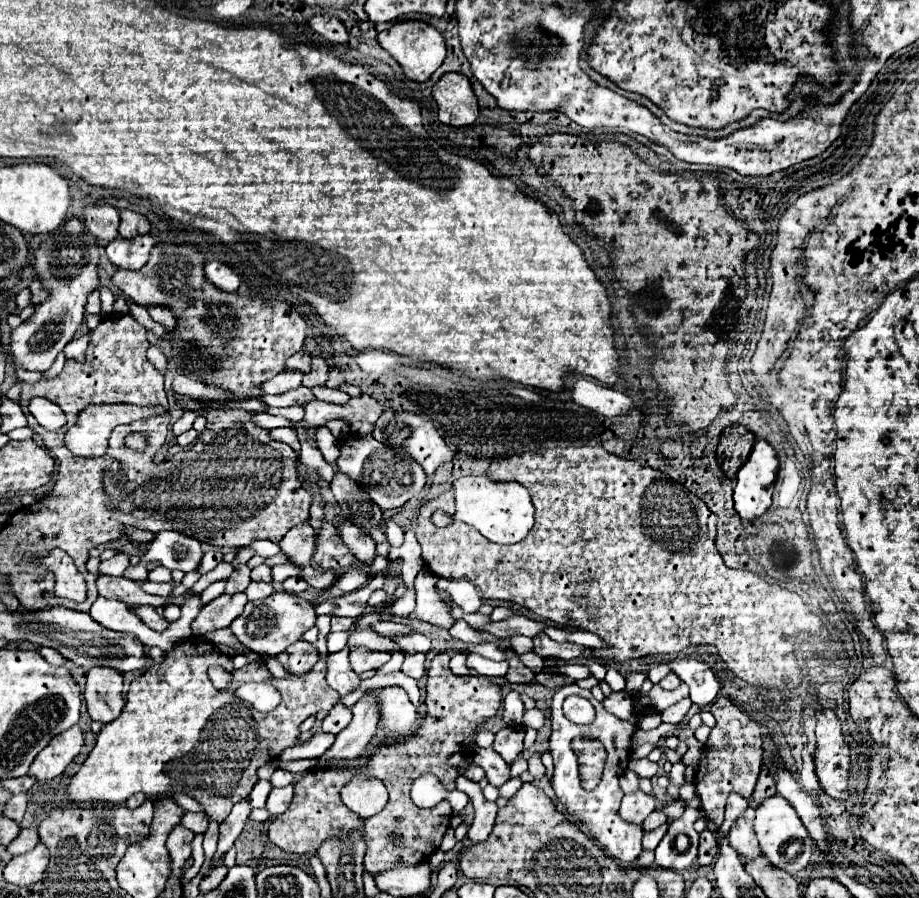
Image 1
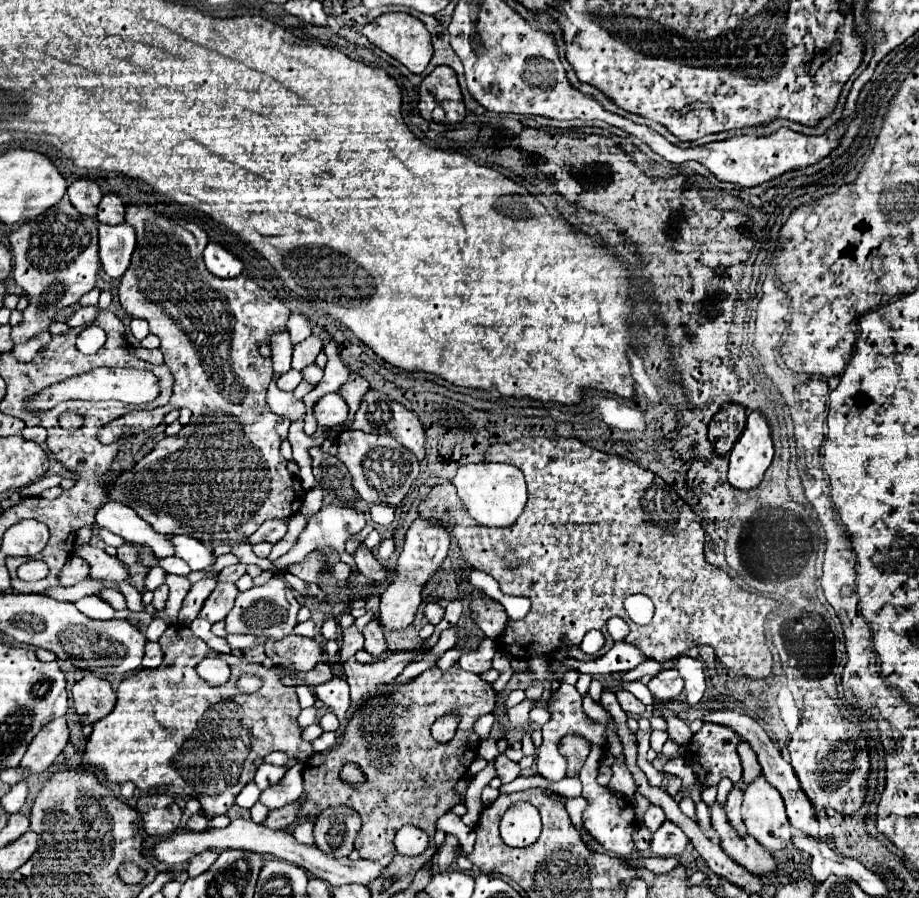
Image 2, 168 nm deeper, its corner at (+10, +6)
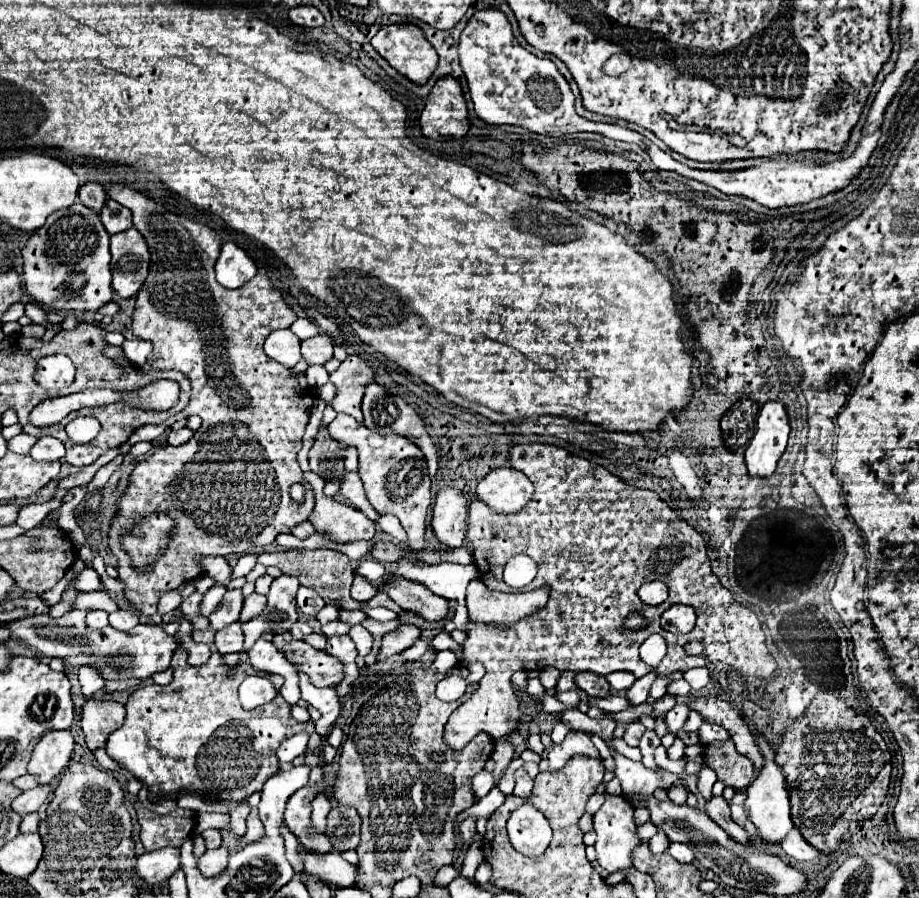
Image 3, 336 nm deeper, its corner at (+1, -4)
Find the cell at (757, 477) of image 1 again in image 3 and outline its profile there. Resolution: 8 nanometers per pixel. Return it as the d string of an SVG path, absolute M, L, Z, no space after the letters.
M781 402L763 404L757 416L757 430L745 450L745 466L751 478L771 476L785 452L789 420Z

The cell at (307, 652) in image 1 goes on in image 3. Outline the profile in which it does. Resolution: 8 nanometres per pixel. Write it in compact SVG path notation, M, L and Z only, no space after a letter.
M289 632L277 634L273 638L273 644L285 654L291 664L295 664L297 670L305 672L315 686L335 686L343 678L343 664L337 658L315 650L303 640L295 640Z

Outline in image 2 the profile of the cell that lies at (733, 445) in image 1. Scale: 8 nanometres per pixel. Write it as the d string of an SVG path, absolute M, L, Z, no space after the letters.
M738 402L722 404L722 408L710 420L708 440L714 444L718 454L726 454L732 450L732 446L740 438L744 426L746 426L744 406Z

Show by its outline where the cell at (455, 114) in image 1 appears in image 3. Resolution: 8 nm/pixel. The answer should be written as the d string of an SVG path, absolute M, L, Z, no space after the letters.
M443 76L435 82L419 122L427 138L461 138L467 134L471 126L467 118L467 104L461 84L453 76Z

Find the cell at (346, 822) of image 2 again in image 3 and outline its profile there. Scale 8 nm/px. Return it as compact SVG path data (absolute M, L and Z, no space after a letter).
M337 806L331 808L329 812L325 834L331 840L335 852L347 852L359 846L359 828L361 828L361 818L355 812L355 808Z

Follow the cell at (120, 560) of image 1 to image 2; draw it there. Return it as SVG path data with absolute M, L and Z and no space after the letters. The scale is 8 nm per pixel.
M70 556L60 572L62 572L58 576L58 580L62 582L60 586L74 586L82 578L88 578L88 564L78 556Z

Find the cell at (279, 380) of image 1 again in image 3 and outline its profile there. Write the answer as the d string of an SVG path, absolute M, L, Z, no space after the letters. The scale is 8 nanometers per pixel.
M275 330L265 340L265 354L285 368L295 368L295 364L301 360L299 346L301 340L291 330Z

